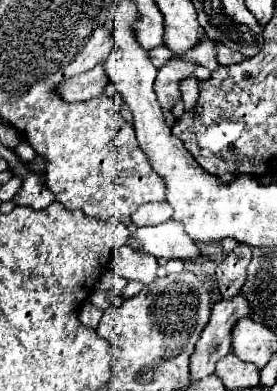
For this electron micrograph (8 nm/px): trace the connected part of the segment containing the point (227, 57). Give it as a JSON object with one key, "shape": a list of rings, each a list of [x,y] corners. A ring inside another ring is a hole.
{"shape":[[[218,45],[218,53],[216,53],[216,59],[220,65],[236,65],[236,63],[242,63],[246,57],[238,51],[232,51],[224,45]]]}

